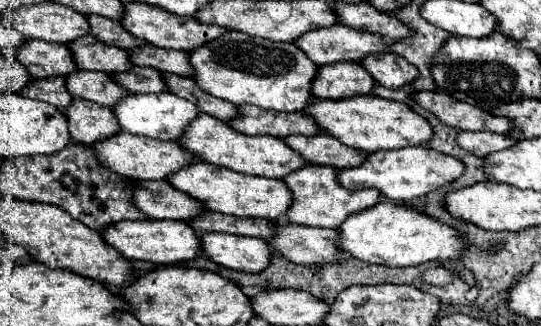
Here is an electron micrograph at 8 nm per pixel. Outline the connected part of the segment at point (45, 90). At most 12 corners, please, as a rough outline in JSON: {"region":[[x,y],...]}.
{"region":[[45,78],[31,82],[23,92],[57,106],[71,106],[73,96],[65,78]]}

